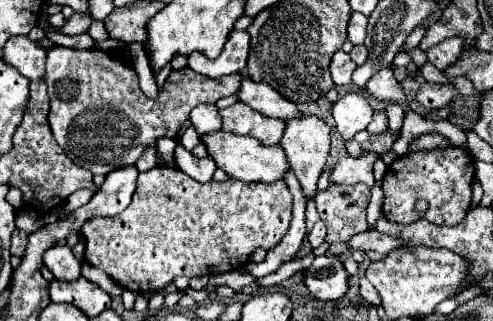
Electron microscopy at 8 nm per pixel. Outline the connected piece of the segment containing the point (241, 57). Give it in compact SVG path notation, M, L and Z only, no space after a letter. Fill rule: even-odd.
M233 30L217 60L209 62L207 56L193 54L189 56L189 68L207 78L219 78L233 72L243 72L247 66L247 54L249 54L247 30Z

